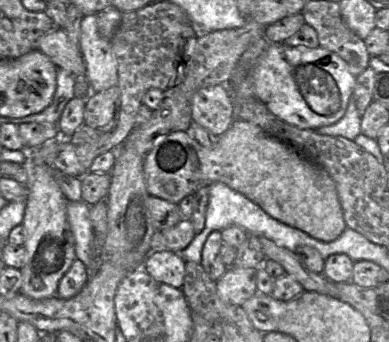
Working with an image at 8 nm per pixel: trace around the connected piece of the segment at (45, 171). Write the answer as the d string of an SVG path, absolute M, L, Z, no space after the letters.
M28 162L28 195L22 222L26 230L23 244L26 256L25 264L20 269L23 279L20 293L33 299L46 299L56 295L61 278L77 258L74 236L67 218L68 200L54 178L54 170L45 163Z

